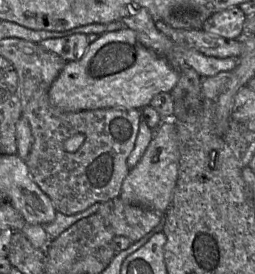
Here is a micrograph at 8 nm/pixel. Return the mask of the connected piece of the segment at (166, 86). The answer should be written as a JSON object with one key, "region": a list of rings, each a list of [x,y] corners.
{"region":[[[122,29],[100,35],[90,42],[80,60],[67,62],[50,87],[49,99],[55,107],[67,112],[104,108],[141,110],[150,105],[155,95],[162,92],[170,93],[178,79],[179,73],[170,64],[159,43],[142,32]]]}

